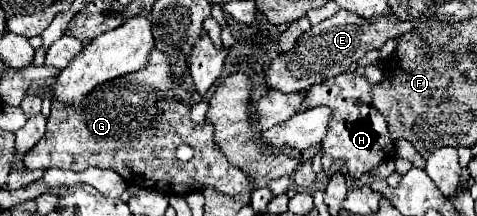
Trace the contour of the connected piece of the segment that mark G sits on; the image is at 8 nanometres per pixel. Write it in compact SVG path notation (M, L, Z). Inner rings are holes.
M154 49L150 53L150 63L144 69L102 83L80 103L68 105L54 99L46 135L24 155L24 165L28 169L112 169L130 185L168 195L190 195L194 191L216 189L222 195L234 197L252 191L254 179L248 173L238 171L238 167L232 167L216 147L212 123L194 123L190 119L194 93L196 87L188 65L184 63L184 55L180 55L176 67L172 67L172 59L168 59L164 51ZM180 67L184 67L184 87L176 91L176 99L164 99L168 87L172 87L172 75L176 75ZM182 143L194 149L194 157L186 163L176 159L176 149Z

